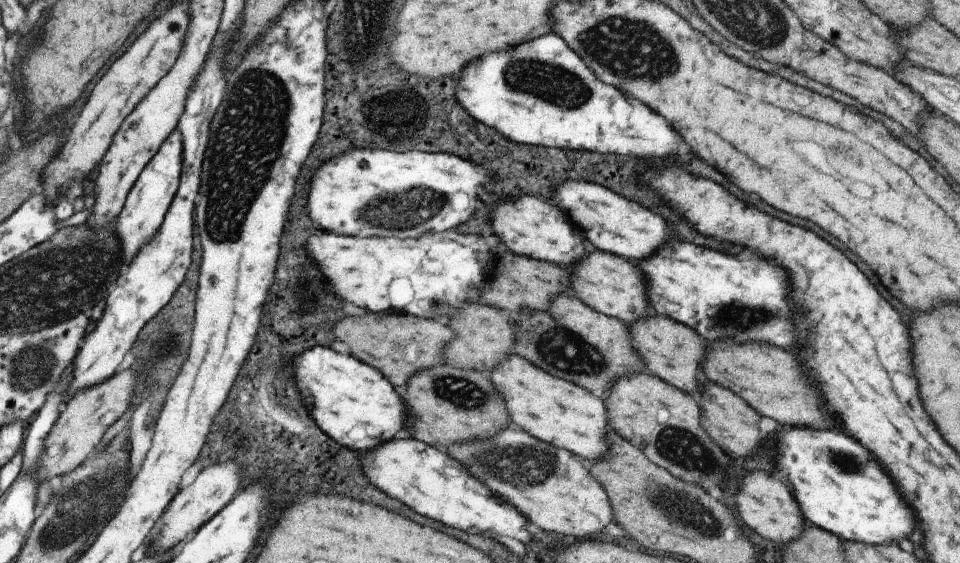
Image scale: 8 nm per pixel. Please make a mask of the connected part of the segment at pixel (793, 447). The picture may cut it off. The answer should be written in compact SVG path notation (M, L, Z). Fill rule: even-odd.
M781 428L775 433L777 440L777 470L783 476L795 502L798 502L799 512L809 524L823 528L838 536L840 540L849 542L865 542L865 544L887 544L901 542L911 536L915 526L913 512L899 496L893 480L881 468L881 464L863 448L857 440L847 438L839 430L809 430L809 428Z

